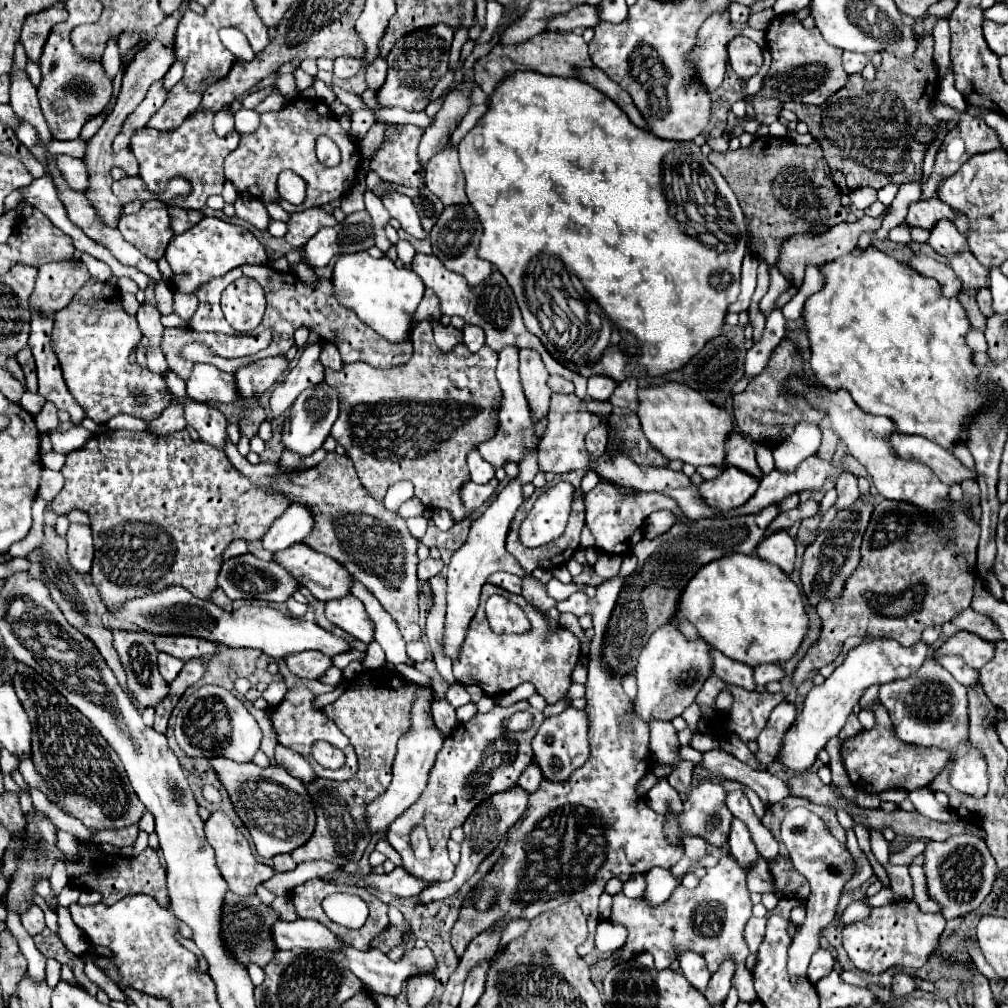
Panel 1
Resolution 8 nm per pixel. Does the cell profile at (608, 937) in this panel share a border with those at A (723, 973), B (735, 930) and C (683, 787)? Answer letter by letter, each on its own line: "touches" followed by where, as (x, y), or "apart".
A: apart
B: touches (622, 927)
C: apart

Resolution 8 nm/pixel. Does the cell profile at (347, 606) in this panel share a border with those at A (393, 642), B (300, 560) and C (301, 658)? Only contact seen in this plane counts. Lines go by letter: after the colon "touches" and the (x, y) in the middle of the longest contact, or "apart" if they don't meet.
A: touches (366, 611)
B: touches (336, 598)
C: apart

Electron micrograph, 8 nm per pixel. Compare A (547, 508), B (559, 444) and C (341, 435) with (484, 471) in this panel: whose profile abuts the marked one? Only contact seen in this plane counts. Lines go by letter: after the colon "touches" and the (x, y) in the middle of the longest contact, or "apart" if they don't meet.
A: apart
B: apart
C: touches (467, 463)

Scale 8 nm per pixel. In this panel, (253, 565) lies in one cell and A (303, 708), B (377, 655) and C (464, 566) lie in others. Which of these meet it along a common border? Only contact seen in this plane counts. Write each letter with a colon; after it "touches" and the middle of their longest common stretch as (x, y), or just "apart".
A: apart
B: apart
C: apart

